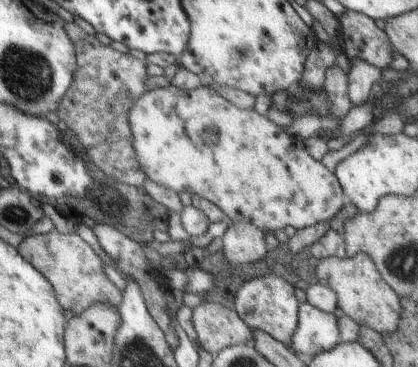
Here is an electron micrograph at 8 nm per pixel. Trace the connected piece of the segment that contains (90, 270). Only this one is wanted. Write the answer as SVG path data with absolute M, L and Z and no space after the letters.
M55 228L46 234L25 236L17 249L25 262L46 276L48 283L56 290L56 299L64 310L71 310L78 315L98 303L116 308L122 303L121 290L104 273L104 260L76 232L66 234Z

